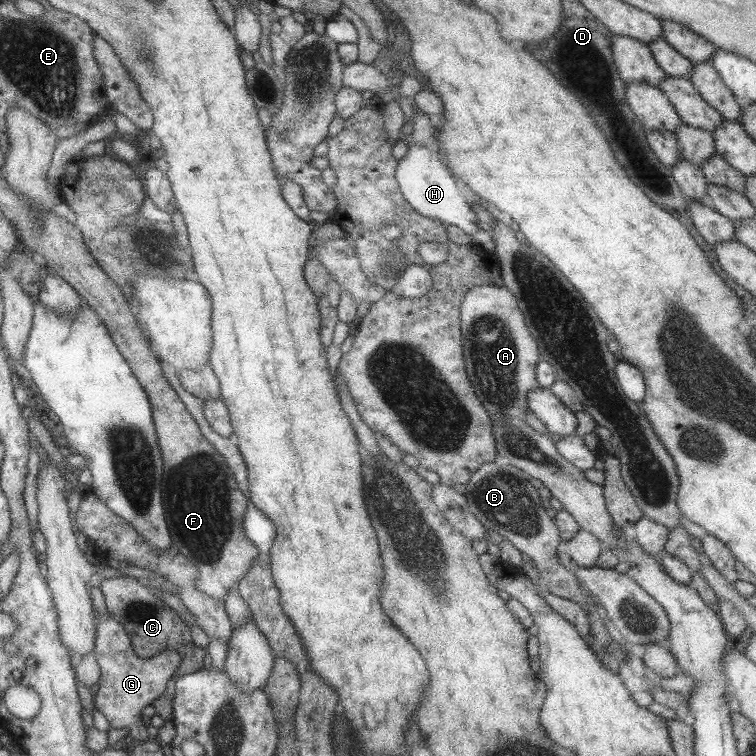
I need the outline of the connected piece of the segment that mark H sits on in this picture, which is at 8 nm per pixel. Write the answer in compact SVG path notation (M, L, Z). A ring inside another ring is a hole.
M415 143L407 145L405 155L396 162L394 177L402 197L417 214L425 218L440 220L444 225L451 224L460 228L471 237L472 242L477 246L490 253L493 252L494 240L490 236L490 232L476 225L469 197L460 183L447 170L437 151Z

